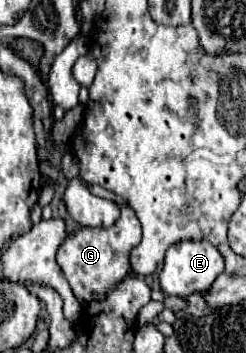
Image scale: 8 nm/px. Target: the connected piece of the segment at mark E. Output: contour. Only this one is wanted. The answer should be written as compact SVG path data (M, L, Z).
M184 239L174 243L164 257L162 269L158 273L158 283L162 287L162 291L166 295L172 297L188 297L190 293L196 291L206 291L212 287L214 279L224 273L224 257L220 255L220 251L206 239L200 241L192 241L192 239Z

